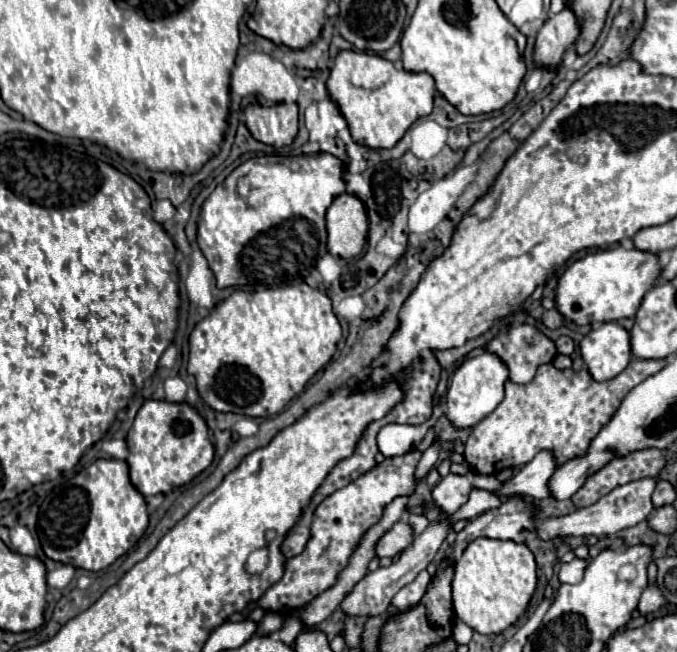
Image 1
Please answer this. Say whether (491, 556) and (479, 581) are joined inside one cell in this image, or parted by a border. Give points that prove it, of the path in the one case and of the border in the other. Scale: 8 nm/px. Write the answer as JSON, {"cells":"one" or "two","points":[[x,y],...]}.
{"cells":"one","points":[[486,571]]}

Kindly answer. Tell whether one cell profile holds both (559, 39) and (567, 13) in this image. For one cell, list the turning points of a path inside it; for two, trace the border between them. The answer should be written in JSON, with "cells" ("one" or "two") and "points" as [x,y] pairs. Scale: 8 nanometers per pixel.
{"cells":"one","points":[[564,27]]}

